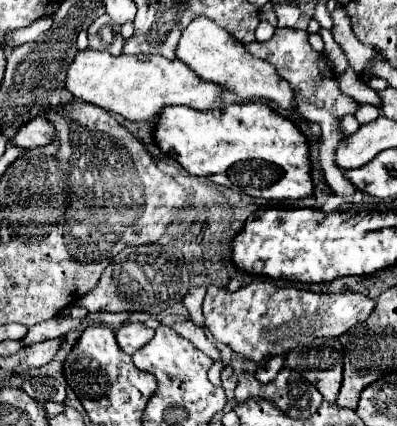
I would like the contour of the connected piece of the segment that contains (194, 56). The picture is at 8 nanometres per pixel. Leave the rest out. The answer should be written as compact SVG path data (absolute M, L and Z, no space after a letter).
M204 16L196 18L182 32L180 44L176 48L176 56L184 64L188 64L202 80L214 82L214 84L234 92L236 96L240 96L244 100L252 100L252 98L270 100L284 110L296 112L294 90L290 88L290 84L284 78L278 76L274 66L268 64L266 60L252 56L240 42L234 42L234 38L226 30L222 30L220 26L216 26L212 20L208 20Z

